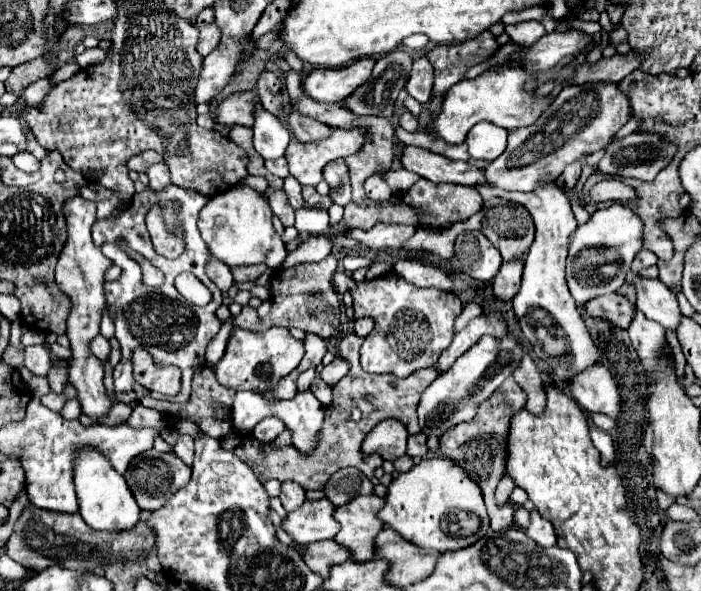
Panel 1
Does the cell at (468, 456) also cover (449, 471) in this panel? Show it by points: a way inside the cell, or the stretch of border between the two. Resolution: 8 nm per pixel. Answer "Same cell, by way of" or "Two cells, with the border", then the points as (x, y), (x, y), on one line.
Two cells, with the border (438, 454), (456, 462), (466, 472), (467, 477), (470, 477), (475, 482), (475, 485), (482, 489), (487, 513), (490, 517), (491, 529)

